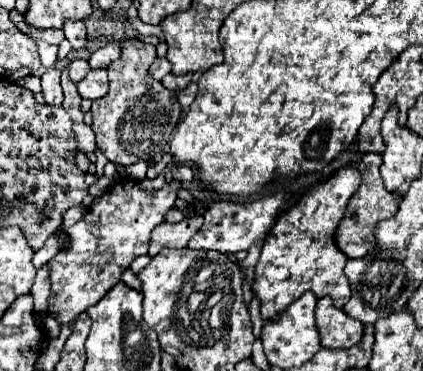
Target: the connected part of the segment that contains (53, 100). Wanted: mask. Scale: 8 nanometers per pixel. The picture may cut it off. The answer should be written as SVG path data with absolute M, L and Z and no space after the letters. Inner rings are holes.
M49 68L41 76L41 94L47 104L61 104L63 102L63 90L59 84L59 76L61 76L61 72L57 68Z

